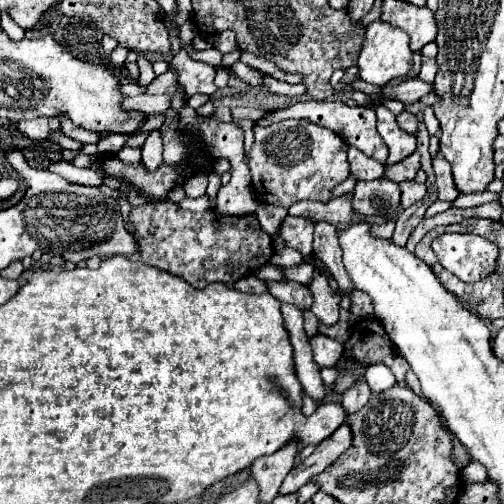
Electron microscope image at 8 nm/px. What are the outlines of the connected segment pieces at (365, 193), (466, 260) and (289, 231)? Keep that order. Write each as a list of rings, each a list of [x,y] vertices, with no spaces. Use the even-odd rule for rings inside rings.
[[[384,176],[372,182],[358,180],[354,188],[354,210],[364,216],[388,216],[400,204],[400,188]]]
[[[442,234],[432,242],[438,262],[464,282],[478,282],[494,268],[498,248],[474,234]]]
[[[286,216],[278,228],[278,234],[286,242],[286,246],[302,252],[304,256],[312,254],[312,232],[314,224],[310,220],[294,216]]]

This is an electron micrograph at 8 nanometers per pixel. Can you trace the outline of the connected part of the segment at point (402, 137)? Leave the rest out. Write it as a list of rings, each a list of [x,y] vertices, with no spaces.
[[[376,106],[374,110],[378,116],[378,134],[390,148],[390,156],[388,156],[386,164],[396,164],[396,162],[404,160],[406,156],[410,156],[416,150],[416,136],[410,136],[408,132],[404,132],[396,124],[396,116],[388,108]]]

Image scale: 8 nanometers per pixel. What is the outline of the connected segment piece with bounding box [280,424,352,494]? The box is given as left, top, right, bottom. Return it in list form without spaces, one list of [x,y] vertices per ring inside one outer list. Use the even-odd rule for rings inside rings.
[[[342,424],[332,436],[328,436],[324,442],[316,446],[316,450],[302,460],[286,478],[280,488],[280,494],[294,494],[300,486],[310,482],[310,476],[320,474],[326,470],[340,454],[344,454],[352,444],[352,430],[348,424]]]

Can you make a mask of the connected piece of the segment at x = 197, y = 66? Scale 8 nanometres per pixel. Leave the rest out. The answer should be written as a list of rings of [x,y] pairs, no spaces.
[[[180,50],[178,56],[174,56],[174,60],[168,64],[168,68],[172,72],[176,72],[178,84],[184,86],[188,96],[198,94],[198,92],[212,96],[216,92],[216,86],[214,86],[216,70],[214,70],[214,66],[192,60],[184,50]]]

